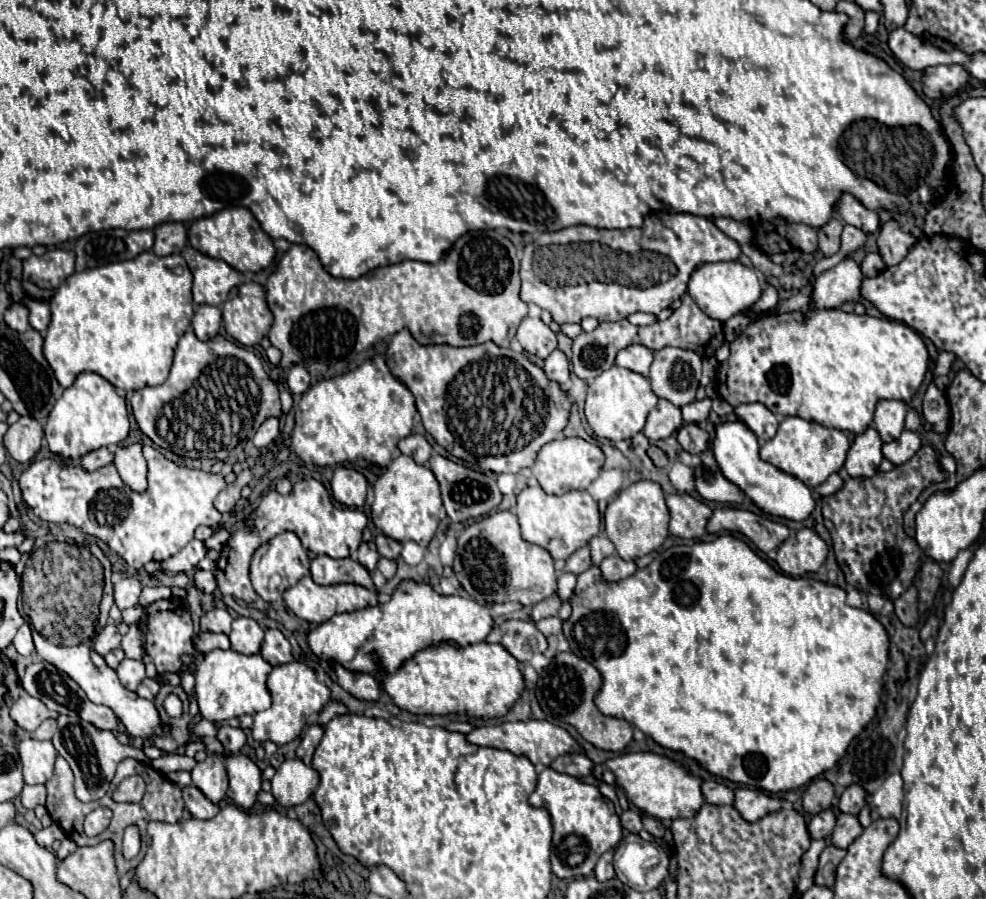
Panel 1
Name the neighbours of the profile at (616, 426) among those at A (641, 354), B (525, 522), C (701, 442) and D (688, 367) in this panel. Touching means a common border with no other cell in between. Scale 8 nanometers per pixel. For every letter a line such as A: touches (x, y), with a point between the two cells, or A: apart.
A: touches (631, 370)
B: apart
C: apart
D: touches (651, 388)

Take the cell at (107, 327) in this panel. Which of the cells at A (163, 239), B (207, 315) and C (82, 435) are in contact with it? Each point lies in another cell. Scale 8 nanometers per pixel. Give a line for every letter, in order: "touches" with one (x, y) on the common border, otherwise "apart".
A: touches (164, 255)
B: touches (193, 313)
C: touches (97, 374)

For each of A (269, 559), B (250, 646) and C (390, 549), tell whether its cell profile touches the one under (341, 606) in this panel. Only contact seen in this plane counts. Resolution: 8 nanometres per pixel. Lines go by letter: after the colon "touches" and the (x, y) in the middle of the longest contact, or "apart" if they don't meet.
A: touches (297, 581)
B: apart
C: apart

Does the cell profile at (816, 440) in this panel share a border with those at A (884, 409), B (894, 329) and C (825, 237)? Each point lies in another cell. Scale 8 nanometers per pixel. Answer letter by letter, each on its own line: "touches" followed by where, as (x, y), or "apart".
A: apart
B: touches (817, 422)
C: apart

